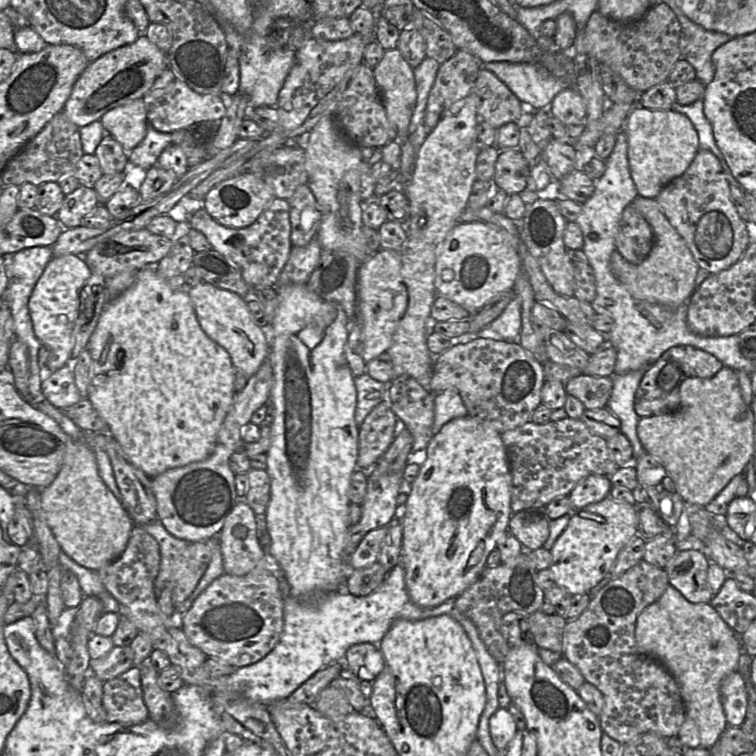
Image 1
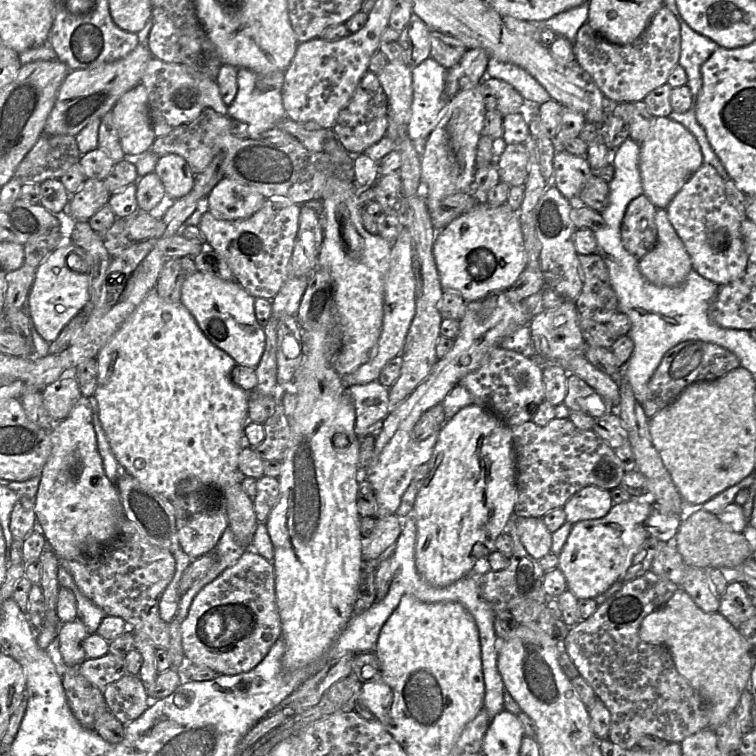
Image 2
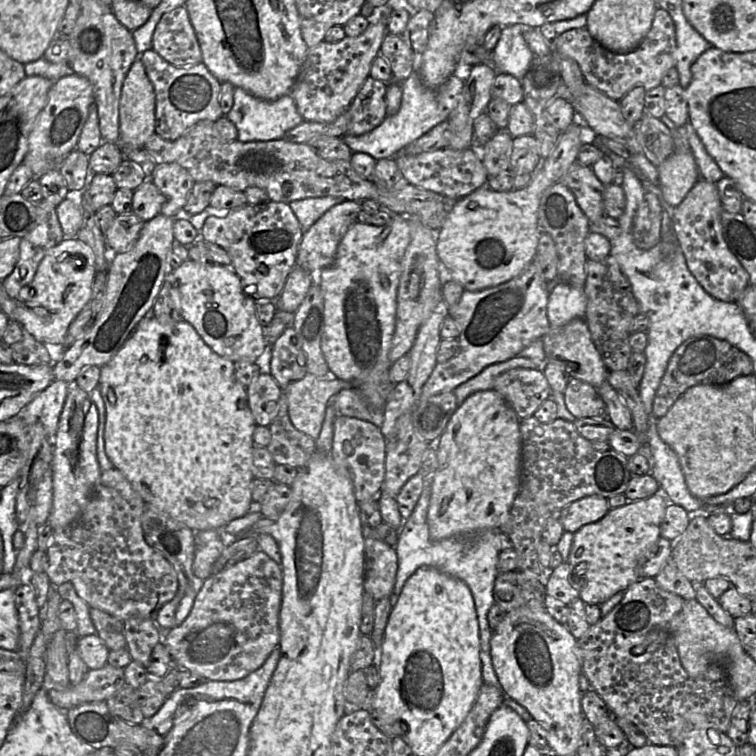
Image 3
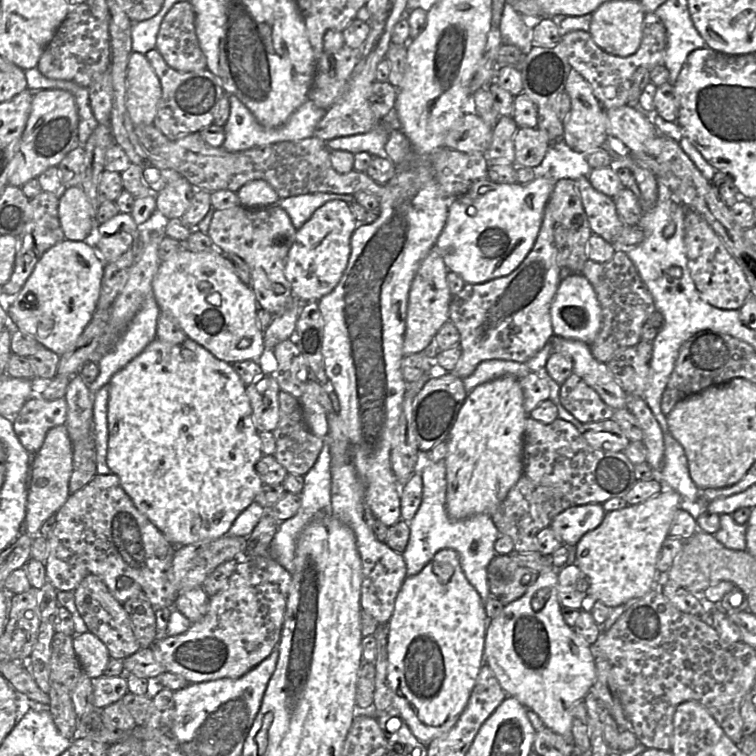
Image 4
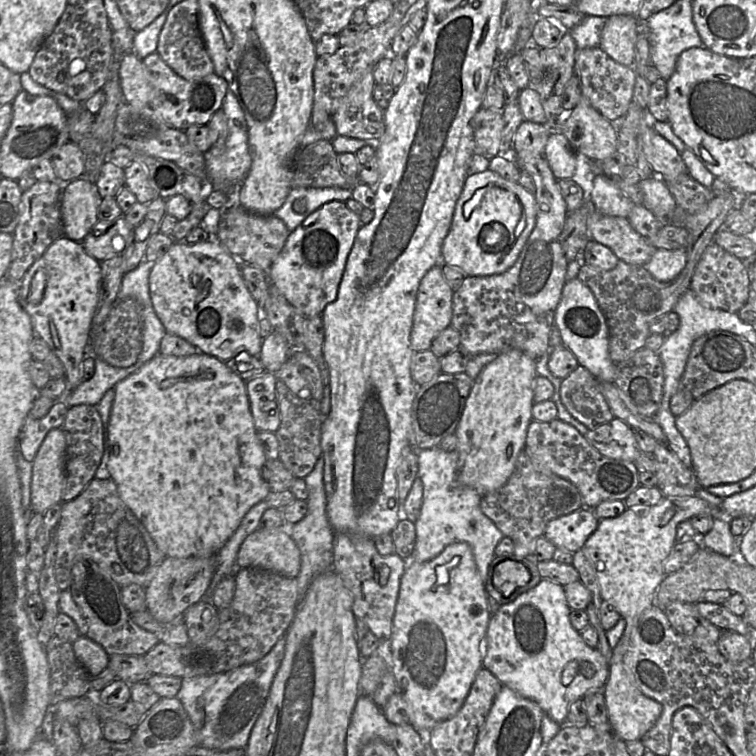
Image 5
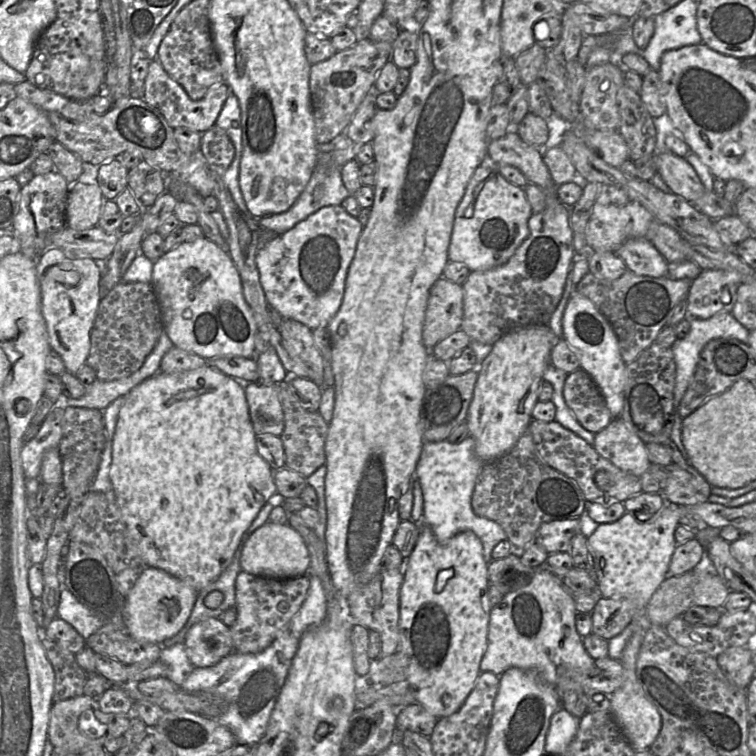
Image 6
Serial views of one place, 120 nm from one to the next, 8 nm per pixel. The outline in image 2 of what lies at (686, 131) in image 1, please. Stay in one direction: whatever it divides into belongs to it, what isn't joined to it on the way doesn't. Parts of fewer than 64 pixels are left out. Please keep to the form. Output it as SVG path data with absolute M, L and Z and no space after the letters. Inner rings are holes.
M656 117L647 138L640 144L639 171L643 194L656 208L666 209L703 163L699 143L686 127L669 117Z

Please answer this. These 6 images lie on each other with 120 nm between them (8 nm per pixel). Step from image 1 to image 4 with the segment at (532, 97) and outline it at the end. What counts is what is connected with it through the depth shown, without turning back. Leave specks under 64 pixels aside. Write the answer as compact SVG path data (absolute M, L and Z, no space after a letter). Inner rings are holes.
M506 1L500 22L502 43L518 47L528 54L533 47L532 28L524 23L524 18Z

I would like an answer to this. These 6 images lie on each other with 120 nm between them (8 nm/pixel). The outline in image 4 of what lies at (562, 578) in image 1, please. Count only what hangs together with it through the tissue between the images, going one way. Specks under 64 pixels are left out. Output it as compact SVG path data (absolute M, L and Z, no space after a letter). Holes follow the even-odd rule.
M666 487L664 491L636 505L606 512L602 523L584 534L577 543L576 565L589 578L590 586L586 591L591 599L614 608L631 600L641 598L651 590L661 590L661 585L655 582L655 575L659 573L656 567L657 557L663 542L669 537L669 529L678 509L681 509L683 499L673 489Z

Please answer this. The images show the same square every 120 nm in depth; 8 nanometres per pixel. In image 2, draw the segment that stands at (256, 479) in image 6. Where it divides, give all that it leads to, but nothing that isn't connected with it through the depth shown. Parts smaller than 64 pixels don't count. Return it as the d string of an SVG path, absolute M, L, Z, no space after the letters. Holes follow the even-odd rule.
M155 291L150 292L141 304L133 311L118 331L99 351L96 356L98 366L97 385L93 397L98 404L98 415L102 428L106 434L111 450L120 466L139 481L146 489L158 493L171 500L177 492L178 486L183 481L197 481L202 485L218 487L224 493L228 527L237 542L250 545L257 526L253 500L245 493L242 487L242 476L238 468L239 454L245 445L244 429L249 422L248 417L248 392L233 383L231 371L236 365L235 360L225 351L216 347L202 332L195 318L182 303L168 303Z

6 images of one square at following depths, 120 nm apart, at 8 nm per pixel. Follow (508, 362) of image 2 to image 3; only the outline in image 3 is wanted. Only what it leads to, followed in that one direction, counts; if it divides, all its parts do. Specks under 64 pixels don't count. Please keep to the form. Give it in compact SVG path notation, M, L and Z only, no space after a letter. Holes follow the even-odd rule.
M525 368L501 373L496 377L493 389L502 395L520 419L532 416L552 392L541 369Z

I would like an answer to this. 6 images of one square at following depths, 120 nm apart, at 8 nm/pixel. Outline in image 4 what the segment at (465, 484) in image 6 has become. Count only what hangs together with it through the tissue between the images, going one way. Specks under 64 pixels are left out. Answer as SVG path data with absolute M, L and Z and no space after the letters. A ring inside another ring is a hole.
M445 461L424 462L418 469L423 481L422 502L413 519L409 522L410 535L402 556L406 563L407 576L418 574L433 556L442 549L455 550L461 568L469 583L478 592L485 604L491 596L487 568L496 556L495 541L501 535L488 514L476 514L465 519L455 520L446 510L446 465Z

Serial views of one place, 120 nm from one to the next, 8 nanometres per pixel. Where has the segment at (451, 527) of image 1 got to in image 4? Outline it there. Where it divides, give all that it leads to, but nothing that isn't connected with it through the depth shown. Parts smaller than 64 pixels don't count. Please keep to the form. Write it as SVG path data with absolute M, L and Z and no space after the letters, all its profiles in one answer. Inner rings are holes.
M507 375L473 388L459 410L447 438L446 510L452 519L465 519L476 514L492 515L518 482L523 471L523 439L525 422L529 415L524 409L523 392L519 379Z

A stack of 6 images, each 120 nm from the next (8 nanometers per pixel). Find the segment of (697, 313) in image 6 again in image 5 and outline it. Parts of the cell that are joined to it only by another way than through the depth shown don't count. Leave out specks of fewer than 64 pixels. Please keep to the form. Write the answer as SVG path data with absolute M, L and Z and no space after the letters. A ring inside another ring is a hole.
M712 242L704 250L691 278L690 289L707 307L728 312L738 312L746 303L750 282L747 262L744 262Z

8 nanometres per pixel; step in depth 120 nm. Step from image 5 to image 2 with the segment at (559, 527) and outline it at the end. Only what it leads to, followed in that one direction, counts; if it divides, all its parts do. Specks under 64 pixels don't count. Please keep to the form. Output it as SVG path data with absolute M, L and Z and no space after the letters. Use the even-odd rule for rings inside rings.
M586 486L571 497L563 509L566 521L575 524L582 520L603 518L612 506L610 491Z

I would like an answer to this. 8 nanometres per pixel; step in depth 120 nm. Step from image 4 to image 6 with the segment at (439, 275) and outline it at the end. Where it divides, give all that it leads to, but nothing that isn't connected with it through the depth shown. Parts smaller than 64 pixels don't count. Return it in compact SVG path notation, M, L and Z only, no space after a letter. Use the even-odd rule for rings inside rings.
M442 276L429 290L422 328L424 346L431 350L438 342L460 330L462 319L462 286Z

